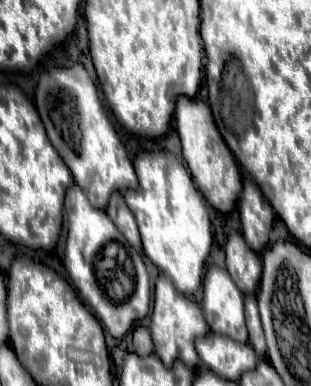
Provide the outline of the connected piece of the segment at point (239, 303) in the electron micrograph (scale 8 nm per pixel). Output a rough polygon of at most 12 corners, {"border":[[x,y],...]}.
{"border":[[207,270],[201,304],[211,332],[247,342],[243,294]]}

